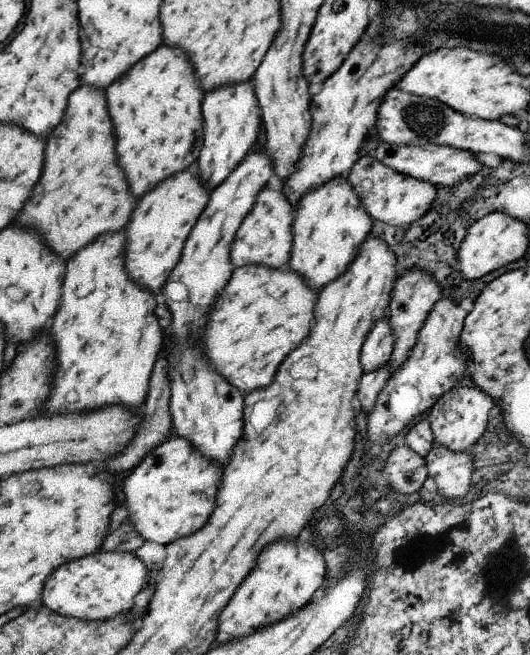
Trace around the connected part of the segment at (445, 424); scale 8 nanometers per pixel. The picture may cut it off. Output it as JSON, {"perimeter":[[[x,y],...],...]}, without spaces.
{"perimeter":[[[463,384],[459,388],[445,392],[431,406],[431,412],[427,414],[427,422],[431,424],[435,446],[445,446],[455,454],[467,452],[467,448],[471,448],[485,434],[485,428],[489,424],[489,410],[493,404],[495,402],[489,394],[485,394],[483,390],[477,390],[469,384]]]}

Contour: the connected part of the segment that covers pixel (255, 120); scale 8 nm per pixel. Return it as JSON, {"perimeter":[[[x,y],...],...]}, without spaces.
{"perimeter":[[[249,80],[245,84],[227,84],[225,88],[217,88],[215,92],[205,92],[205,100],[201,104],[203,112],[203,148],[195,162],[195,170],[199,172],[203,184],[213,190],[221,182],[225,182],[231,172],[245,160],[247,152],[257,142],[257,134],[261,128],[261,108],[259,100],[253,96],[253,86]]]}

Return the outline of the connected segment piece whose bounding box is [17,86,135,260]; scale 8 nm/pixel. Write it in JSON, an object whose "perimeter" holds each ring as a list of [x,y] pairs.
{"perimeter":[[[81,86],[69,100],[69,112],[61,120],[61,128],[49,136],[49,152],[45,152],[45,176],[33,192],[33,200],[25,204],[19,224],[41,232],[47,246],[63,260],[75,250],[89,244],[97,234],[119,230],[129,220],[135,198],[129,194],[125,174],[115,164],[115,140],[109,114],[105,110],[103,90]]]}

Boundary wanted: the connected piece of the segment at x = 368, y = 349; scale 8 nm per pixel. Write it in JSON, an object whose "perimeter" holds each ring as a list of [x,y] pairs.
{"perimeter":[[[389,318],[375,322],[373,332],[369,332],[369,340],[365,340],[365,348],[361,348],[363,372],[375,374],[377,370],[385,368],[391,358],[393,344],[395,344],[395,338],[393,338],[393,330],[389,326]]]}

